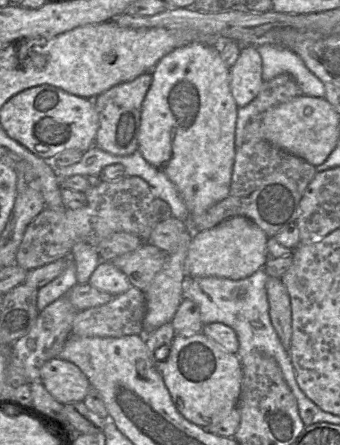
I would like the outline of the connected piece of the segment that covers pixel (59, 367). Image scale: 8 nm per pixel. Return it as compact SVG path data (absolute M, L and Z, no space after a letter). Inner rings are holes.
M58 357L41 367L40 381L51 396L63 405L82 402L91 386L79 367Z

